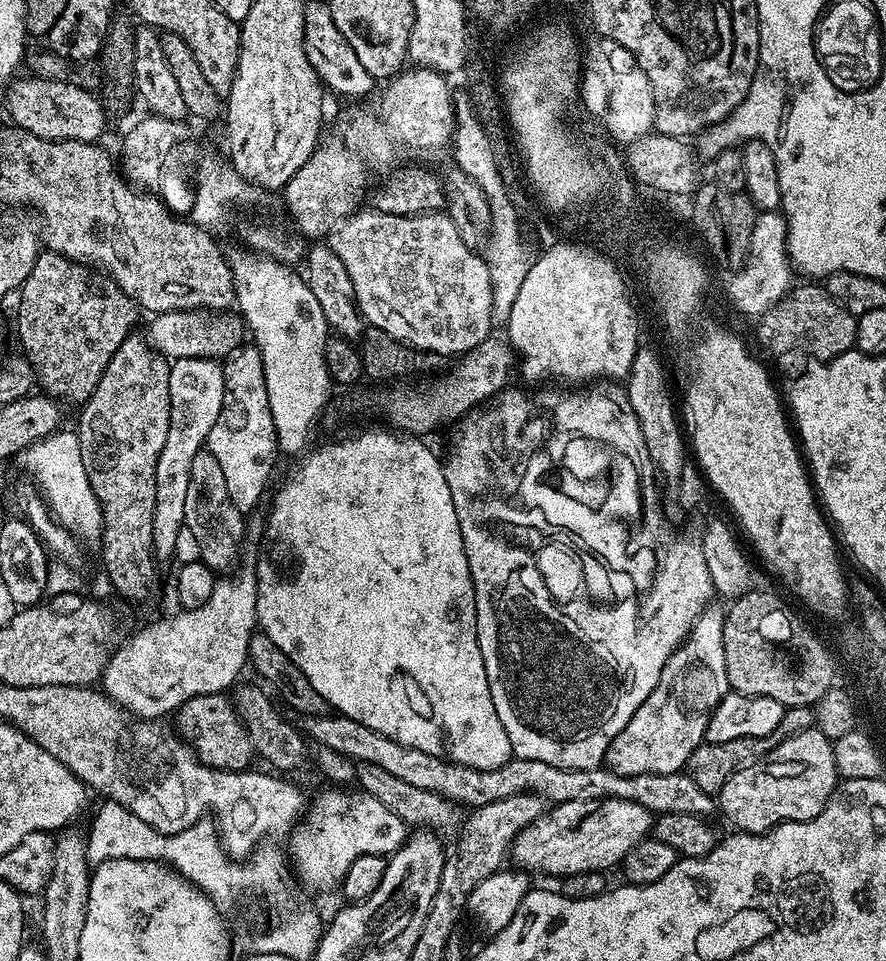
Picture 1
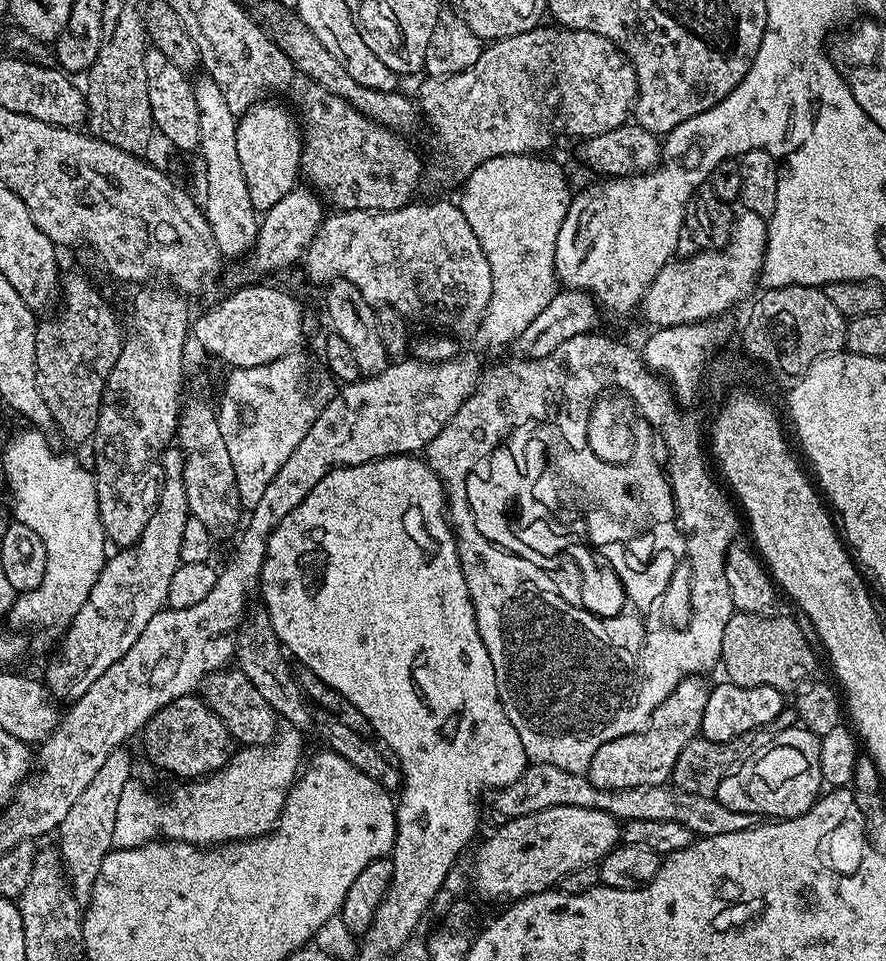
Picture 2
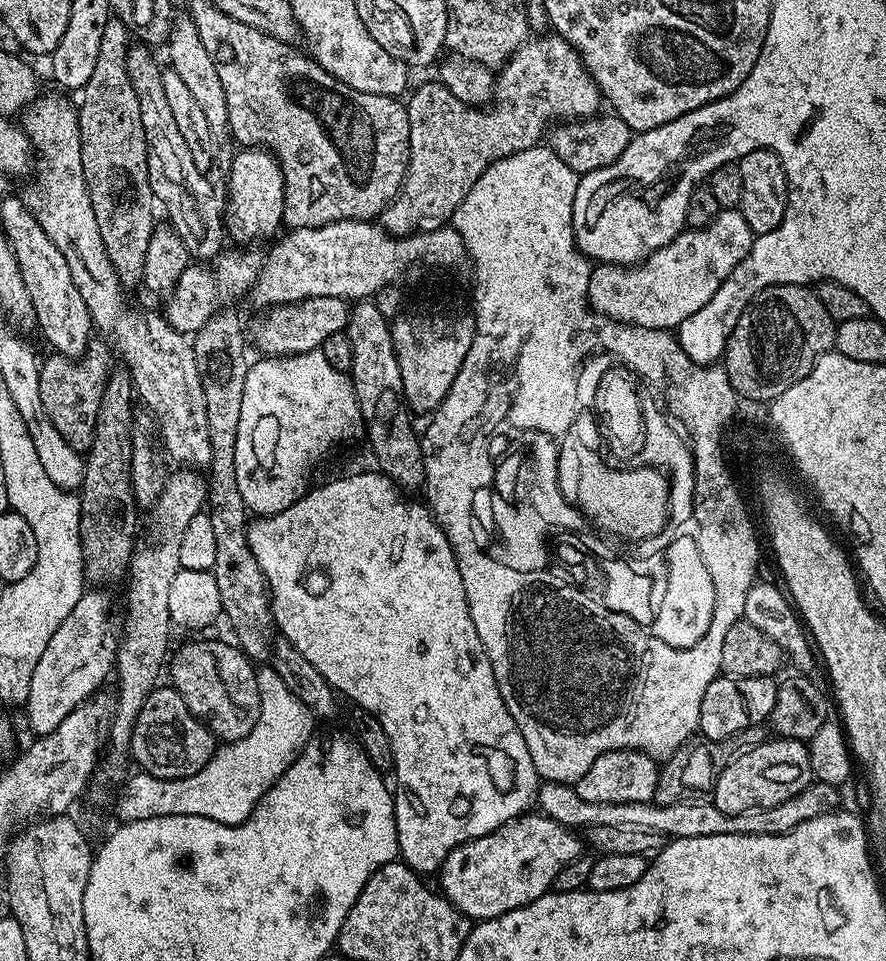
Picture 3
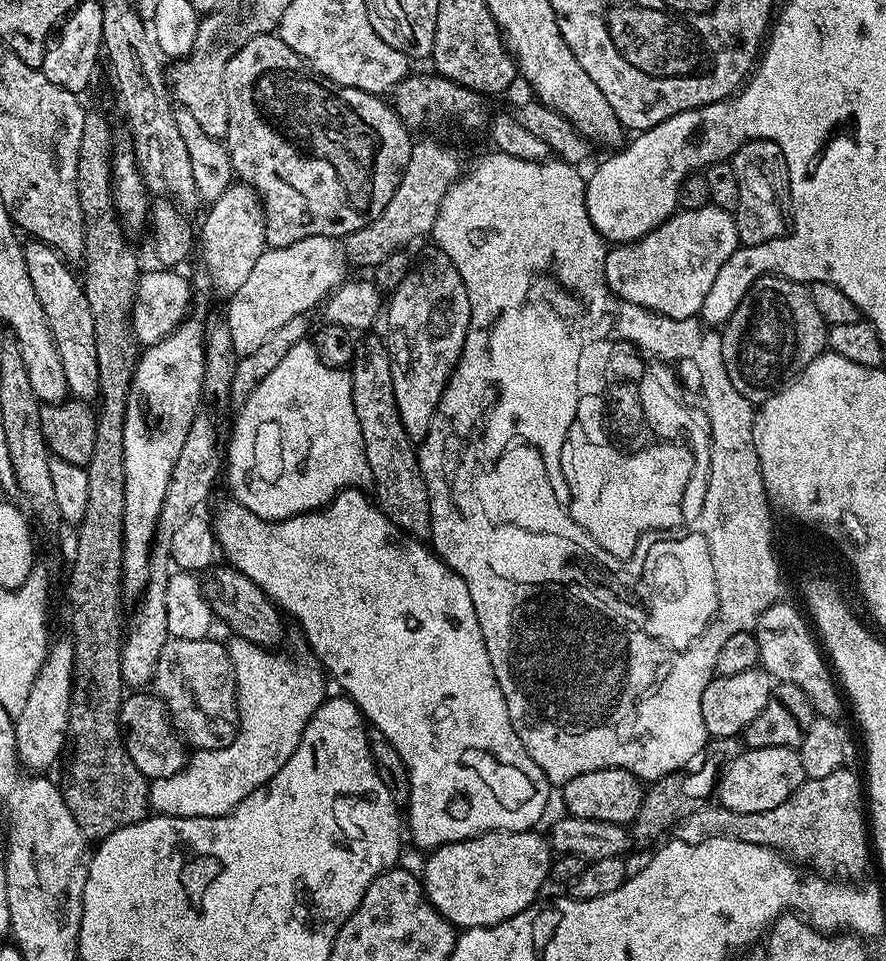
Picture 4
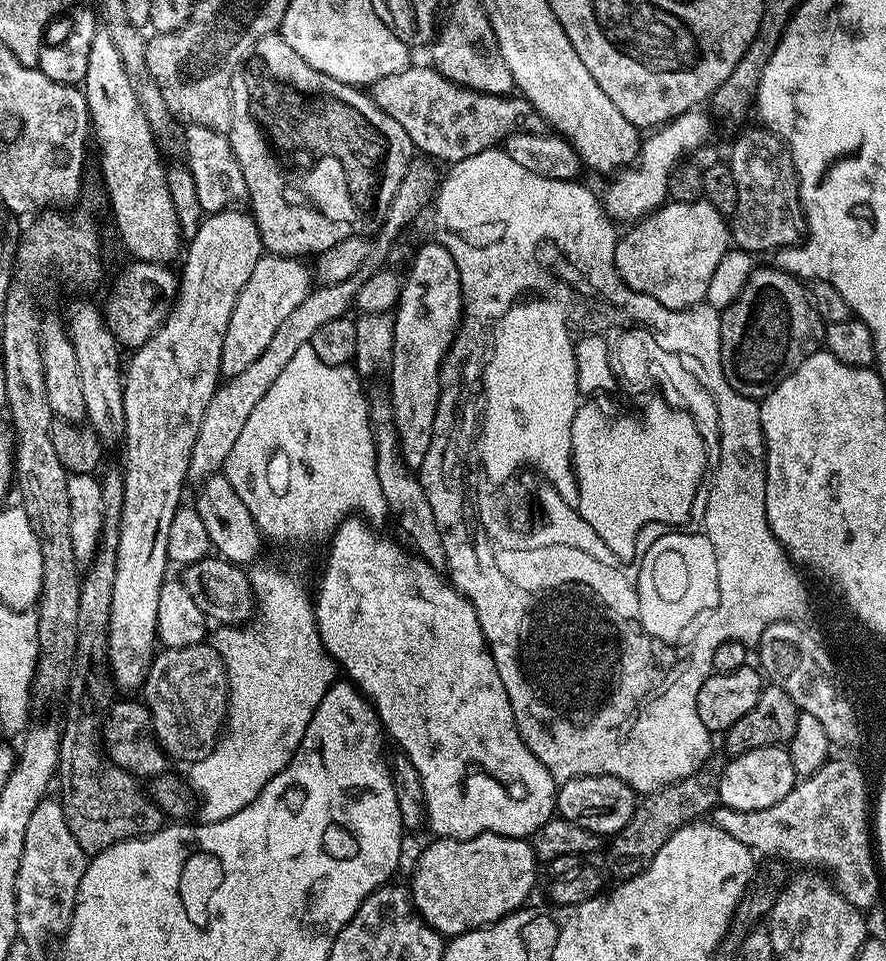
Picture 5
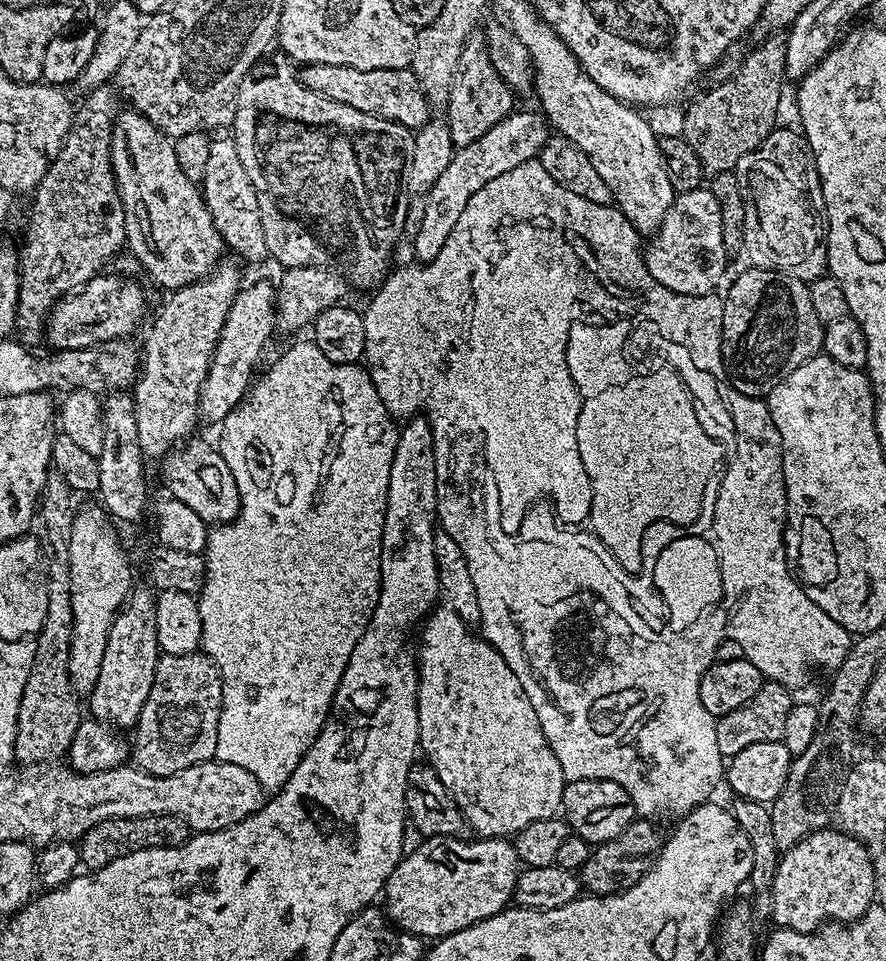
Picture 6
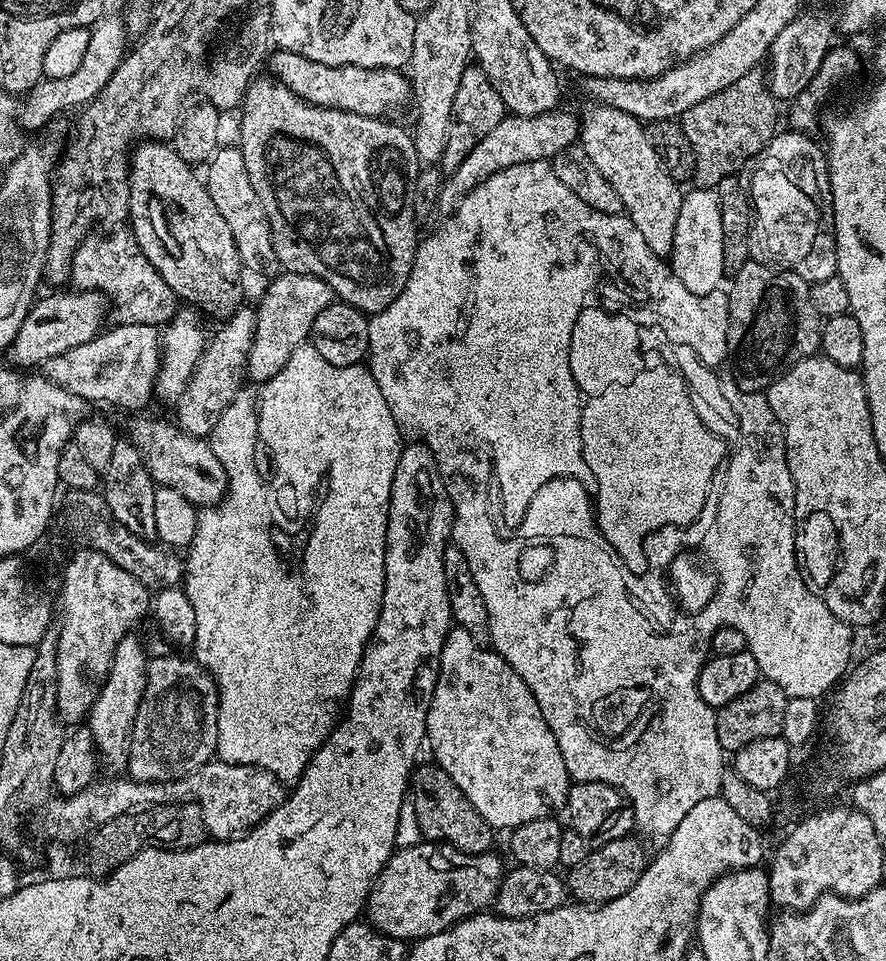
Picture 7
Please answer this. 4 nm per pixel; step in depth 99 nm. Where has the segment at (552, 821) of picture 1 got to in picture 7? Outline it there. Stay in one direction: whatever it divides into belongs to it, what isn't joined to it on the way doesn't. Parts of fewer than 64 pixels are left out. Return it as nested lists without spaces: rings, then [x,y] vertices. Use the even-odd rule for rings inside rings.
[[[419,842],[409,848],[397,847],[384,868],[377,874],[366,903],[367,923],[386,936],[396,940],[415,942],[424,936],[432,936],[457,924],[464,917],[479,913],[488,899],[493,899],[502,875],[500,860],[496,856],[462,852],[447,842]]]

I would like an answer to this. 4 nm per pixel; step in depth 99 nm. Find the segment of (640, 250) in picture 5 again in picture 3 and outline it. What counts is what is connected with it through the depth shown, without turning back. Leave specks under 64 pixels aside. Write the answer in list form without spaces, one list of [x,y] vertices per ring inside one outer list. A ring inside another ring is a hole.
[[[734,208],[723,209],[716,215],[712,224],[705,228],[688,228],[679,232],[671,242],[639,264],[625,266],[597,263],[590,274],[589,305],[593,312],[601,317],[609,316],[609,321],[612,322],[637,324],[647,328],[679,329],[680,324],[690,318],[690,314],[702,310],[702,306],[706,306],[706,302],[714,298],[718,286],[722,286],[722,282],[730,278],[730,270],[734,270],[734,266],[738,266],[738,262],[748,256],[753,239],[754,233],[740,211]]]

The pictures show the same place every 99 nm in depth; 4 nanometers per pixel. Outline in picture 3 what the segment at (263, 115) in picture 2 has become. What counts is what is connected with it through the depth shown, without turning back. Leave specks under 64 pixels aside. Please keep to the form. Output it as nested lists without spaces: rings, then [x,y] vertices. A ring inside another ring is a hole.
[[[252,146],[240,150],[232,160],[232,169],[228,172],[228,196],[226,210],[246,210],[246,246],[260,242],[276,227],[284,224],[284,179],[279,162],[271,152]]]

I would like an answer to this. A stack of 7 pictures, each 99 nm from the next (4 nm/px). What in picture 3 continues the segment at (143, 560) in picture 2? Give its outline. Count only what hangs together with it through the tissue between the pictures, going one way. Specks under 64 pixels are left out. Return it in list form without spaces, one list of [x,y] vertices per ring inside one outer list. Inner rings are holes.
[[[88,590],[82,598],[78,598],[74,610],[66,614],[62,621],[62,626],[54,630],[54,638],[50,638],[50,643],[46,646],[46,651],[42,654],[42,659],[38,661],[38,666],[34,666],[34,678],[30,678],[30,694],[22,705],[22,711],[28,715],[28,724],[33,728],[36,736],[45,736],[54,730],[74,709],[83,704],[85,700],[96,695],[100,684],[104,679],[111,677],[116,663],[116,653],[120,648],[122,628],[112,617],[112,604],[108,601],[108,596],[104,590]]]

